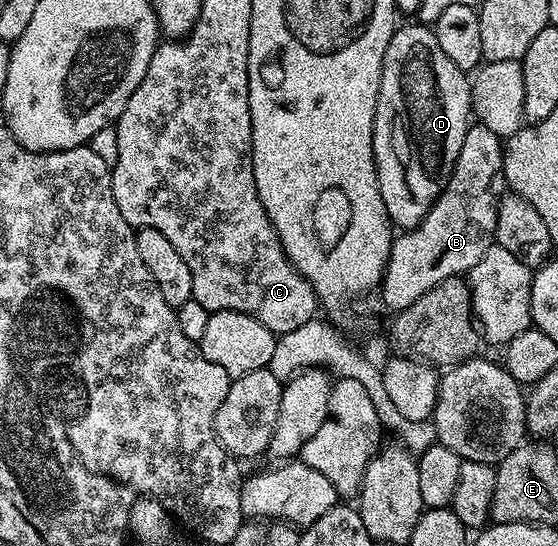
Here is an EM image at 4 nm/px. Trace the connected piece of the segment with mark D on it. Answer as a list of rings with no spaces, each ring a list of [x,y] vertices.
[[[399,26],[392,41],[388,41],[374,118],[374,164],[378,170],[380,197],[384,197],[384,209],[388,209],[391,224],[398,229],[415,227],[428,209],[432,209],[450,179],[456,157],[460,157],[460,145],[464,145],[464,133],[472,122],[471,80],[467,72],[448,61],[429,26],[417,26]]]

